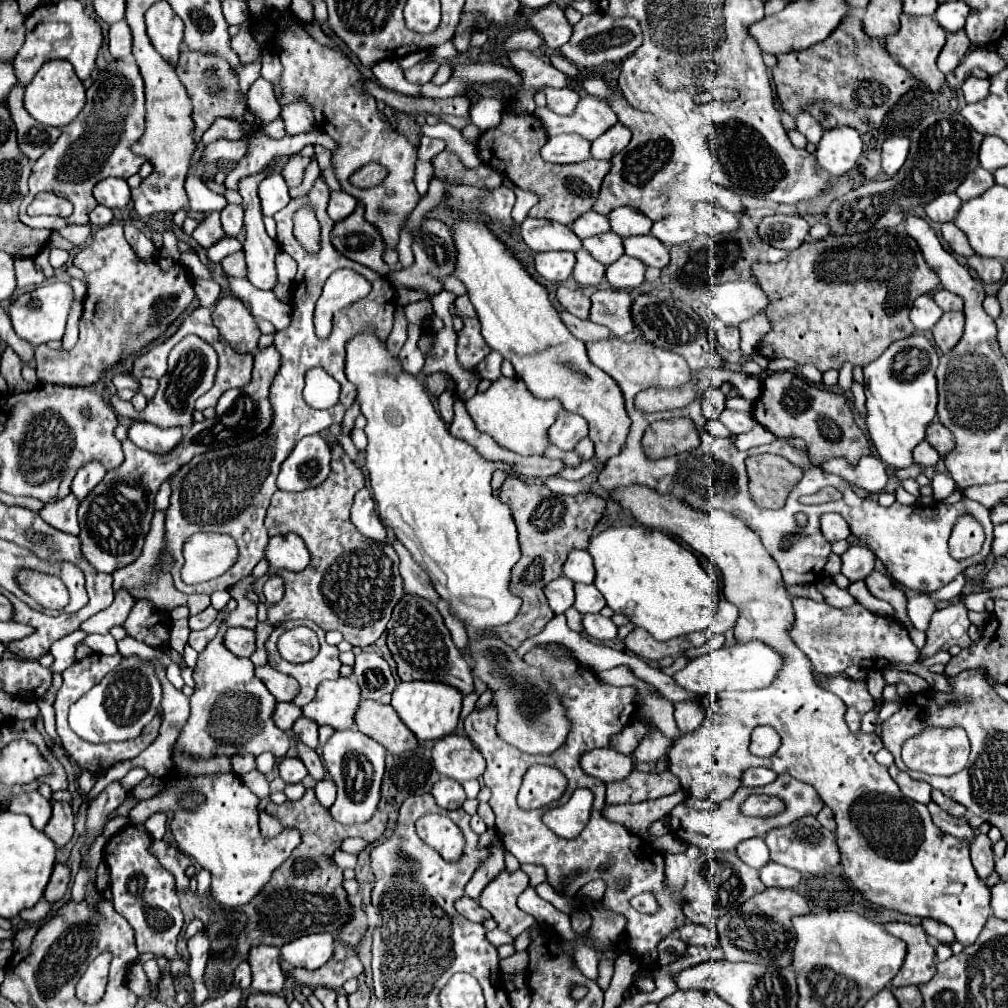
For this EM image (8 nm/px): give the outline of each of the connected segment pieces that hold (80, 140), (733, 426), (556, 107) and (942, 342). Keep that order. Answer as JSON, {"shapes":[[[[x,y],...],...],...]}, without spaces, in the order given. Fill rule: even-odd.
{"shapes":[[[[124,58],[114,62],[112,66],[96,72],[94,76],[94,84],[86,90],[86,106],[84,110],[78,114],[78,118],[62,128],[62,136],[54,142],[54,146],[50,146],[34,164],[32,168],[32,176],[30,176],[30,192],[28,196],[24,196],[22,204],[20,204],[20,220],[30,226],[30,228],[46,228],[46,230],[58,230],[66,224],[88,224],[88,214],[98,206],[98,202],[92,196],[92,188],[96,182],[100,182],[106,176],[120,176],[120,174],[112,174],[112,172],[132,172],[132,174],[124,174],[124,178],[130,178],[134,174],[140,172],[140,166],[144,162],[148,162],[144,156],[136,156],[130,152],[130,144],[134,144],[146,128],[144,122],[144,80],[140,76],[140,70],[136,66],[136,62],[132,58]],[[38,192],[52,192],[58,194],[66,200],[72,202],[74,212],[68,218],[60,218],[60,216],[28,216],[26,214],[26,206],[34,200],[34,196]]],[[[724,410],[718,420],[732,432],[732,434],[742,434],[742,432],[748,432],[756,426],[752,414],[748,412],[734,412],[734,410]]],[[[538,88],[546,94],[548,100],[548,108],[556,114],[572,114],[572,110],[576,108],[580,96],[574,90],[556,90],[556,88]]],[[[944,312],[938,324],[932,328],[936,346],[946,354],[950,352],[964,334],[964,312]]]]}

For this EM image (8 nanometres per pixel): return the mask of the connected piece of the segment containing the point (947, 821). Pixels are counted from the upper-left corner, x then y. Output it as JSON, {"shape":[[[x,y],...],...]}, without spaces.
{"shape":[[[934,802],[928,804],[928,810],[930,810],[930,814],[932,814],[932,822],[934,822],[944,834],[950,834],[950,836],[956,836],[956,838],[962,838],[962,840],[972,842],[976,830],[968,824],[966,818],[956,818],[956,816],[944,812],[944,810],[942,810],[938,804],[934,804]]]}

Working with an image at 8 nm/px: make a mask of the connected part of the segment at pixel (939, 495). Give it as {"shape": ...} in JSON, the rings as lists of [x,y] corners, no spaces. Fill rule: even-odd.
{"shape":[[[936,474],[932,478],[930,486],[932,486],[932,500],[934,502],[940,502],[940,500],[948,498],[952,494],[952,490],[954,490],[954,482],[952,482],[952,478],[948,474]]]}

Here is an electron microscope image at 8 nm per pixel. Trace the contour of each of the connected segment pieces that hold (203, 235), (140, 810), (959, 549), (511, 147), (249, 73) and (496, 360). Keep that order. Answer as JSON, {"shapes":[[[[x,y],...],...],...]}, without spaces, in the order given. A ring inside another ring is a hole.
{"shapes":[[[[211,212],[208,214],[208,216],[200,222],[200,226],[194,230],[194,234],[192,234],[192,238],[194,238],[200,246],[204,246],[204,248],[210,248],[210,246],[218,242],[220,238],[224,237],[226,237],[226,233],[221,225],[219,212]]],[[[216,774],[216,776],[200,776],[200,778],[178,778],[172,782],[172,788],[162,792],[156,798],[138,802],[130,820],[134,824],[144,824],[152,814],[160,810],[172,810],[172,834],[178,842],[178,848],[192,856],[204,870],[210,872],[210,896],[222,910],[234,912],[242,908],[250,898],[254,898],[262,886],[270,880],[272,872],[282,866],[282,862],[302,844],[302,836],[298,828],[284,828],[278,836],[266,838],[258,828],[258,804],[260,798],[250,792],[236,774]],[[186,788],[196,788],[206,794],[206,804],[198,804],[192,812],[182,810],[178,806],[178,796]]],[[[962,514],[954,524],[950,536],[950,554],[956,560],[974,556],[982,548],[982,542],[984,542],[982,524],[972,514]]],[[[502,96],[504,112],[502,112],[502,122],[496,128],[486,130],[476,148],[478,156],[486,166],[492,166],[496,172],[504,174],[514,182],[514,186],[520,186],[522,190],[534,192],[540,200],[528,216],[532,218],[546,218],[546,220],[556,220],[566,226],[570,226],[576,218],[580,218],[584,212],[588,212],[598,196],[600,184],[604,176],[610,170],[608,160],[596,160],[588,158],[586,162],[578,164],[550,164],[540,156],[542,144],[548,140],[546,128],[540,124],[538,116],[534,114],[516,114],[510,112],[510,98]]],[[[260,60],[256,64],[248,64],[244,66],[240,72],[238,72],[238,90],[240,90],[240,96],[246,98],[246,92],[248,88],[254,84],[254,80],[260,76]]],[[[490,352],[476,368],[474,368],[474,372],[476,372],[476,376],[478,378],[488,378],[488,380],[498,380],[500,378],[500,364],[502,364],[502,354],[498,354],[498,352]]]]}

